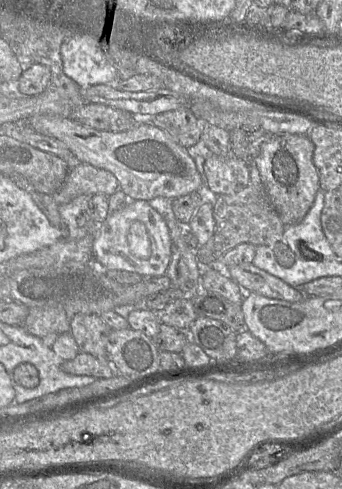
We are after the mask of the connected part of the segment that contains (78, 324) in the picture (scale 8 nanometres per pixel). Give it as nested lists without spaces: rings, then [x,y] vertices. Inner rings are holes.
[[[78,313],[70,321],[69,333],[80,352],[91,354],[97,359],[107,359],[107,337],[111,331],[99,315]]]

